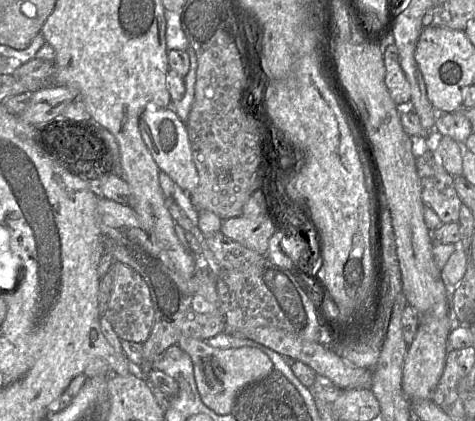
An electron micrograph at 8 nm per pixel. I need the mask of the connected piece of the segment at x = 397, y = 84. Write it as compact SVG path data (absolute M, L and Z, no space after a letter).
M394 43L383 51L385 65L385 85L396 105L410 102L411 87L399 63L398 49Z

